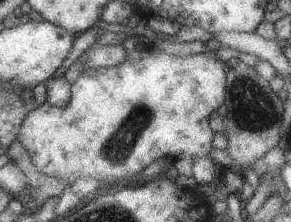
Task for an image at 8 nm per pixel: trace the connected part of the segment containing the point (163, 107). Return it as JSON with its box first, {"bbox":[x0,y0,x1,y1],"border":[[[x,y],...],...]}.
{"bbox":[16,47,225,188],"border":[[[151,47],[138,51],[127,51],[127,58],[120,64],[109,68],[86,68],[82,74],[70,86],[69,100],[66,105],[58,107],[44,101],[40,106],[30,110],[20,124],[16,139],[26,149],[33,167],[40,174],[58,178],[62,180],[69,188],[78,178],[93,177],[104,182],[109,180],[112,182],[125,182],[126,178],[131,174],[140,173],[152,161],[168,161],[170,159],[180,157],[181,153],[191,155],[191,157],[206,157],[212,149],[211,139],[213,131],[209,124],[209,115],[216,111],[225,98],[225,67],[224,62],[214,59],[212,51],[206,50],[205,53],[192,54],[184,57],[178,57],[166,53],[159,52]]]}

